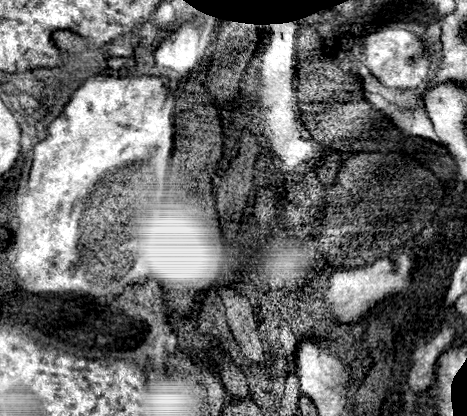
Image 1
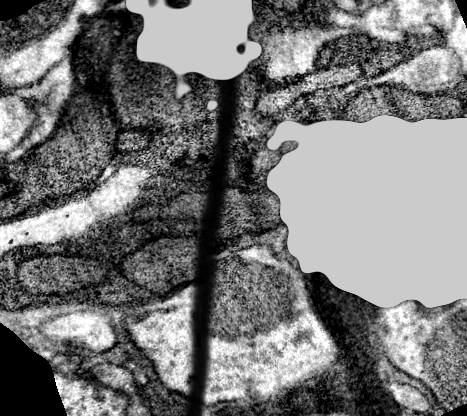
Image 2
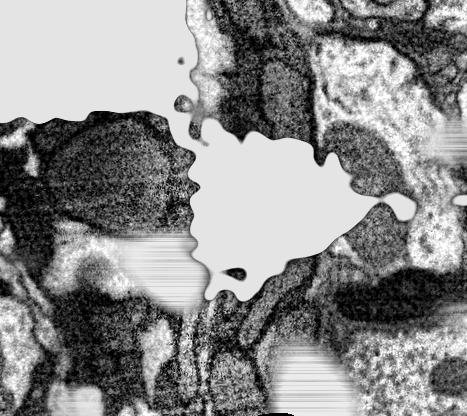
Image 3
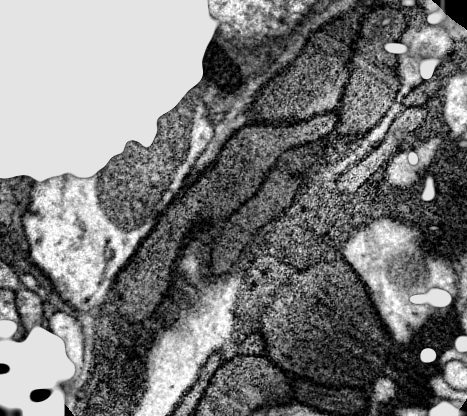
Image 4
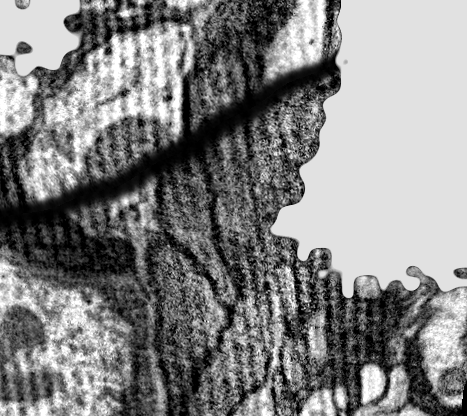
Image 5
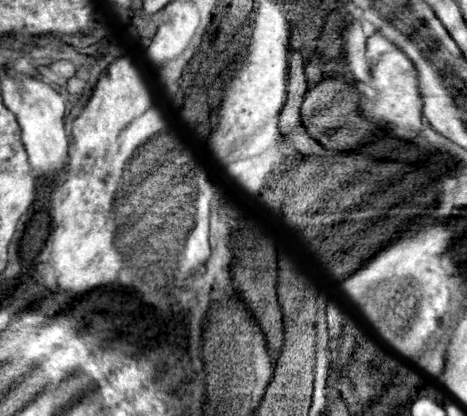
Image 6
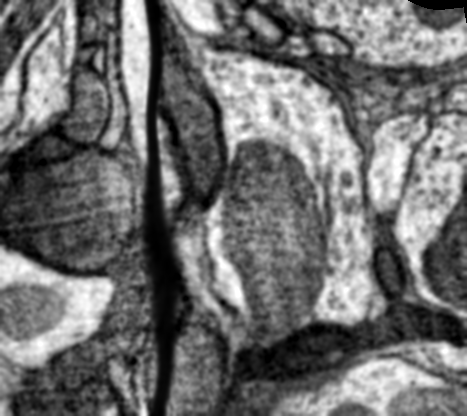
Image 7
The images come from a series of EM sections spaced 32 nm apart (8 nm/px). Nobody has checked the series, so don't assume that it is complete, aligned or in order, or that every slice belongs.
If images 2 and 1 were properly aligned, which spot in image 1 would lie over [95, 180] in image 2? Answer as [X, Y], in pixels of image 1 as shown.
[302, 122]

